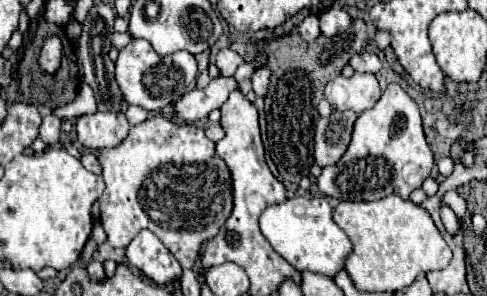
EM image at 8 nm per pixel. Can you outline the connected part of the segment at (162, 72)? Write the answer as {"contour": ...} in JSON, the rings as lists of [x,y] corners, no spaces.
{"contour":[[[131,38],[131,42],[119,52],[115,62],[115,78],[119,88],[123,90],[123,98],[127,104],[137,104],[149,112],[157,112],[167,104],[175,102],[183,96],[187,86],[197,76],[197,60],[191,52],[179,50],[169,56],[159,56],[147,40]]]}

